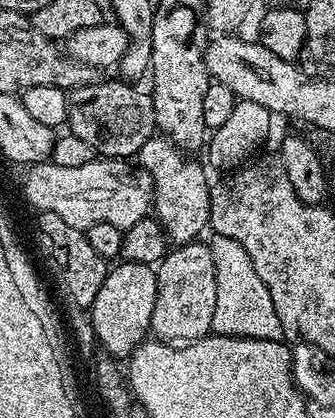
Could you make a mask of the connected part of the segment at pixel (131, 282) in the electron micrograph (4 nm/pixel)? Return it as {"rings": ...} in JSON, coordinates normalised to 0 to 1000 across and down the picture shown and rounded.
{"rings":[[[361,624],[322,648],[269,737],[272,797],[287,797],[313,849],[379,859],[445,806],[466,715],[466,651],[436,632]]]}

